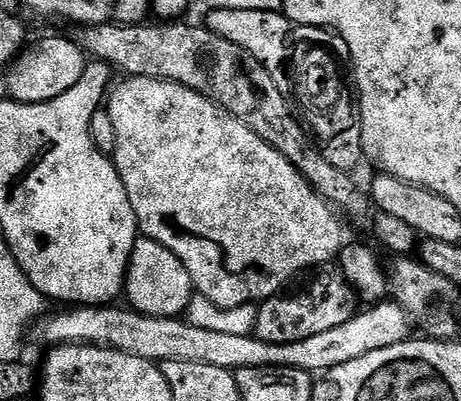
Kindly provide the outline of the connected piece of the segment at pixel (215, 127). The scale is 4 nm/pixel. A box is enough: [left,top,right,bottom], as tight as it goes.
[106,76,342,308]

